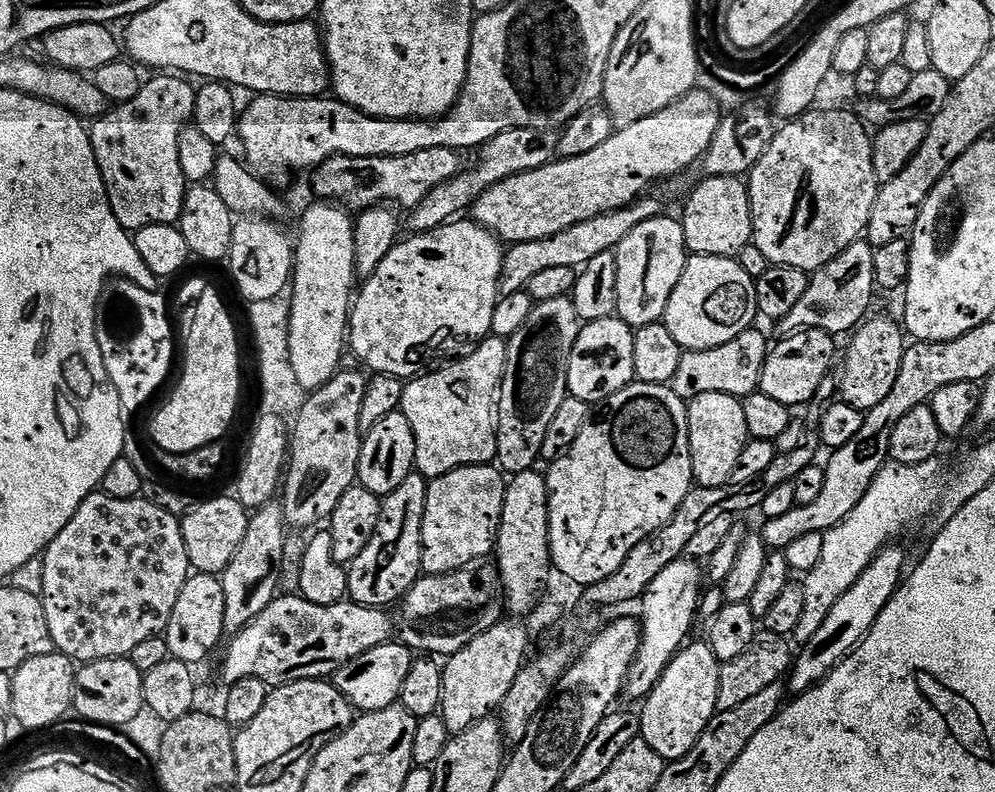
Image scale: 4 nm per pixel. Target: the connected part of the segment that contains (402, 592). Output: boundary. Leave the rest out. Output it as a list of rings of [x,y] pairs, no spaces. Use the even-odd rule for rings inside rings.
[[[413,470],[396,485],[393,492],[380,501],[380,519],[377,520],[374,531],[368,537],[368,545],[356,555],[348,574],[348,596],[356,604],[364,604],[370,608],[387,609],[388,604],[395,600],[403,601],[409,590],[414,586],[417,577],[422,572],[422,552],[420,535],[422,534],[422,518],[426,506],[426,494],[428,493],[429,481],[419,470]]]

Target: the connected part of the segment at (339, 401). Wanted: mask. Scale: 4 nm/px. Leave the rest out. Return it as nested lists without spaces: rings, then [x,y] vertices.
[[[341,370],[330,382],[326,382],[326,386],[311,393],[300,412],[295,414],[296,429],[293,427],[290,432],[290,459],[286,464],[286,479],[282,484],[282,492],[284,488],[282,507],[285,521],[289,525],[297,524],[300,528],[309,527],[308,529],[311,529],[316,526],[311,526],[311,524],[318,523],[323,516],[324,519],[331,517],[338,498],[342,498],[346,489],[353,487],[360,467],[360,445],[362,443],[360,411],[368,389],[368,382],[367,375]]]

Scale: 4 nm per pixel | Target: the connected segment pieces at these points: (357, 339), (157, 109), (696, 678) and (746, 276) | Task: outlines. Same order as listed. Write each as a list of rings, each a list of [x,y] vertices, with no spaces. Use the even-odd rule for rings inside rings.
[[[471,219],[464,220],[461,224],[457,222],[448,222],[443,226],[423,234],[409,235],[409,240],[401,239],[386,254],[386,258],[382,258],[382,262],[374,270],[372,276],[363,281],[362,287],[359,289],[358,295],[355,297],[352,305],[352,315],[348,322],[347,343],[360,356],[368,356],[368,364],[377,375],[401,375],[402,367],[410,358],[411,352],[416,352],[419,348],[424,348],[427,344],[440,344],[443,340],[448,340],[451,336],[476,336],[475,338],[483,338],[492,331],[492,319],[494,318],[494,310],[498,299],[498,289],[500,286],[500,272],[503,270],[503,262],[505,257],[505,245],[487,228],[481,228],[479,224]]]
[[[176,74],[145,79],[138,98],[123,101],[90,124],[96,158],[110,185],[110,196],[125,228],[139,230],[148,224],[179,221],[189,185],[178,154],[181,129],[193,119],[197,89]]]
[[[706,642],[700,644],[685,643],[667,661],[664,673],[660,676],[660,681],[652,688],[652,693],[648,696],[648,701],[644,704],[644,709],[638,712],[639,729],[638,736],[647,742],[650,750],[654,750],[656,755],[664,762],[679,762],[687,756],[690,749],[698,742],[698,738],[708,727],[708,721],[712,719],[717,711],[718,689],[720,687],[720,661],[713,654],[712,648]]]
[[[692,254],[689,255],[686,266],[682,270],[682,278],[678,278],[678,282],[670,294],[662,323],[668,327],[670,334],[674,334],[674,342],[678,342],[681,349],[697,352],[698,350],[710,350],[714,346],[722,346],[726,342],[738,338],[743,332],[747,332],[753,327],[752,323],[754,323],[755,320],[758,320],[758,297],[756,295],[756,280],[754,279],[754,276],[751,276],[751,274],[736,261],[736,258],[733,258],[731,255],[705,256],[703,254]]]

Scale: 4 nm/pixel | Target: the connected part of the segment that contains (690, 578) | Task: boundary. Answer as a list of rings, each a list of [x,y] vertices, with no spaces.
[[[678,556],[663,568],[662,572],[654,578],[649,584],[647,592],[643,595],[640,606],[643,606],[642,612],[642,641],[645,647],[658,645],[658,652],[663,658],[668,658],[679,649],[686,637],[691,626],[692,620],[699,607],[704,586],[704,570],[699,561],[688,556]]]

